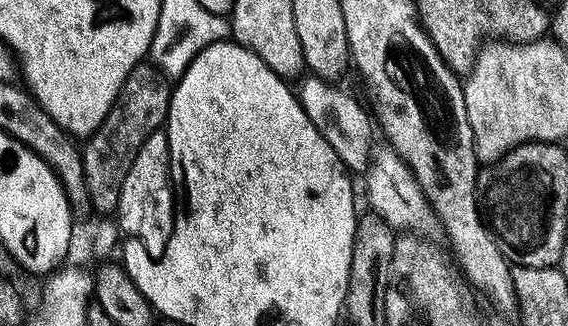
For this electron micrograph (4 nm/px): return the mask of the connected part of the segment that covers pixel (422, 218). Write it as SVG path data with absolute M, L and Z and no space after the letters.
M389 143L375 144L370 151L370 164L364 170L366 176L366 201L369 208L384 223L388 223L396 231L417 231L421 236L430 239L442 233L442 225L432 211L420 183L412 175L412 171L404 163L404 159Z

